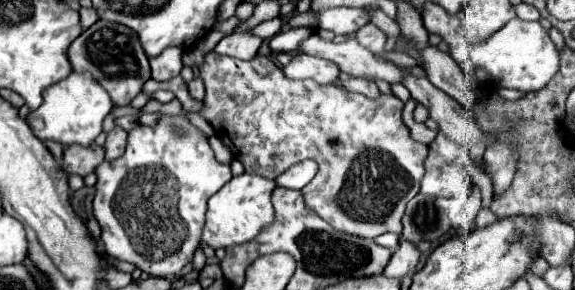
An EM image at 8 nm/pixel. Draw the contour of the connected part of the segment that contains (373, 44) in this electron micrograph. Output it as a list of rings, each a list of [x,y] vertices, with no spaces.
[[[366,24],[366,26],[362,26],[362,28],[354,34],[354,38],[356,38],[362,46],[366,46],[368,50],[372,50],[374,54],[384,52],[386,34],[384,34],[378,26],[374,26],[374,24]]]

